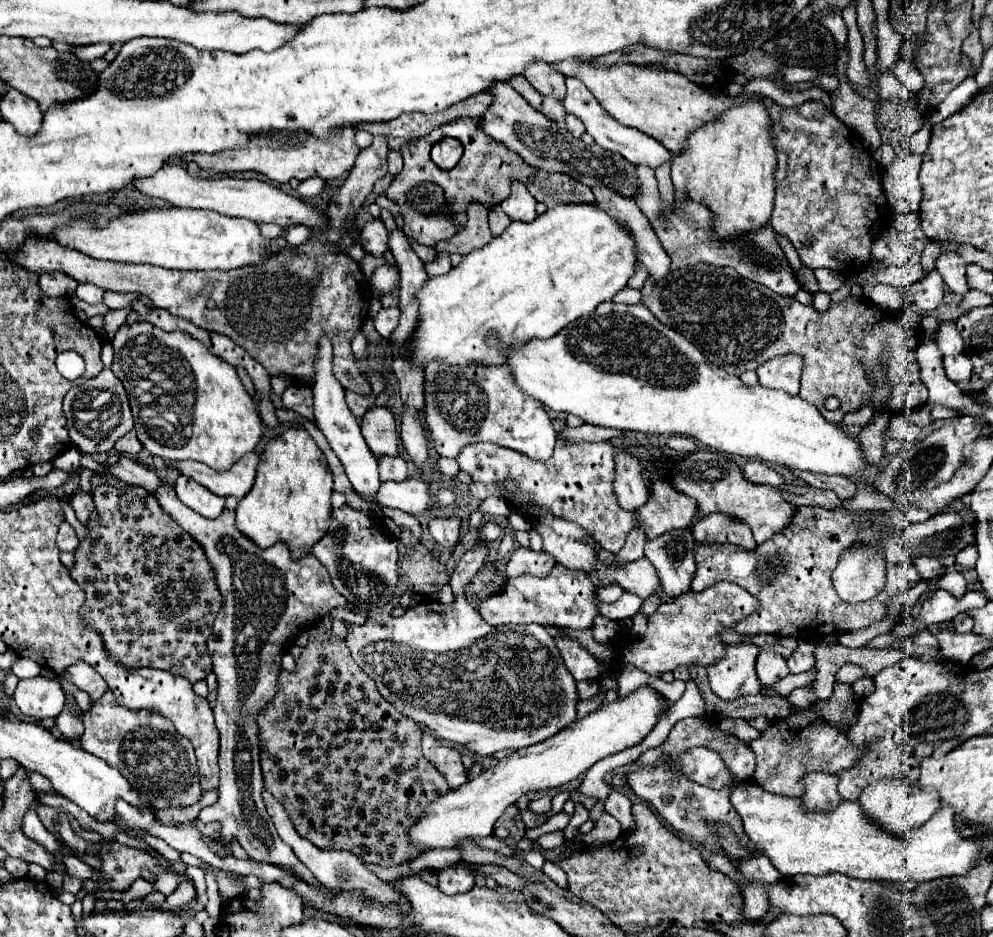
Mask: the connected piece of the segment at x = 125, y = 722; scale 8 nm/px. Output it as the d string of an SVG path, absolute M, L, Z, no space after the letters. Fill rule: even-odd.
M108 690L94 702L92 712L82 714L82 722L84 734L80 736L78 746L118 768L122 776L130 780L130 786L138 796L150 802L152 808L190 806L200 800L202 788L194 748L188 738L172 728L170 720L150 710L124 708L114 700L114 692Z

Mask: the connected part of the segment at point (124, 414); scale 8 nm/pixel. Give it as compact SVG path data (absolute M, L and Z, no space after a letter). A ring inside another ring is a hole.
M104 368L96 378L90 378L84 384L68 390L64 398L64 416L68 420L70 442L84 454L110 452L116 440L128 434L134 426L126 390L110 368Z

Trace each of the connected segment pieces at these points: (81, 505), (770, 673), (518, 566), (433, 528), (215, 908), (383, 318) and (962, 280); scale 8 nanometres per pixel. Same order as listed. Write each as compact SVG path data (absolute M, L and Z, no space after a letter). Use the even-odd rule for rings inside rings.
M78 490L78 492L74 492L74 494L72 494L70 504L72 504L74 512L76 512L76 518L78 518L82 524L86 524L86 522L88 522L90 512L94 510L94 500L92 500L92 494Z
M760 650L758 660L756 660L756 672L762 686L770 686L788 674L786 658L772 650Z
M516 548L510 556L510 562L506 564L506 574L508 578L520 576L520 574L534 574L534 576L546 576L552 566L556 564L554 556L546 552L534 552L530 548Z
M458 516L432 518L428 522L428 530L436 538L436 542L440 542L442 546L456 546L456 542L458 542L458 526L460 526L460 518ZM450 522L458 522L458 524L452 526Z
M206 874L206 882L208 882L208 904L206 904L206 912L210 918L218 918L220 916L220 908L222 908L222 898L218 894L218 888L216 888L216 880L212 874Z
M382 308L374 320L374 326L378 330L378 334L382 338L388 338L394 328L398 326L398 316L400 316L400 310L398 308Z
M946 250L940 254L940 258L936 260L936 268L940 270L944 284L948 286L948 290L956 296L964 296L970 292L970 286L966 282L966 262L954 252L954 250Z

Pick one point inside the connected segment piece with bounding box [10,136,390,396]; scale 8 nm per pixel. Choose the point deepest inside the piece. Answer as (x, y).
(278, 314)

